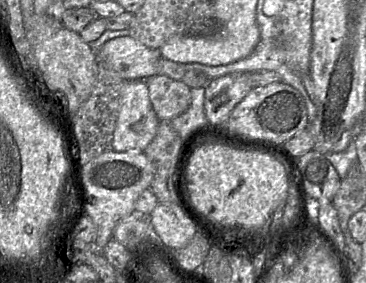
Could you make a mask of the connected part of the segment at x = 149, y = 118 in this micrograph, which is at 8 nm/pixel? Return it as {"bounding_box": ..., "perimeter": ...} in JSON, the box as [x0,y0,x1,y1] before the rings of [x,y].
{"bounding_box":[112,80,159,153],"perimeter":[[[126,80],[113,133],[112,151],[143,153],[156,136],[159,119],[145,81]]]}

